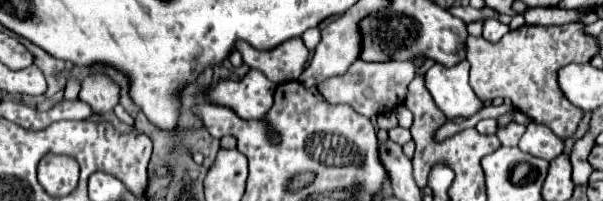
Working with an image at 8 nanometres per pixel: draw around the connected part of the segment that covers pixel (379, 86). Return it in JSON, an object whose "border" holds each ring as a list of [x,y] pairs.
{"border":[[[358,60],[358,64],[352,64],[352,68],[344,76],[334,76],[330,80],[324,80],[318,86],[318,92],[322,92],[324,100],[328,104],[348,104],[358,114],[366,118],[374,118],[386,112],[392,112],[396,106],[400,106],[406,100],[408,84],[414,78],[416,68],[410,62],[364,62]]]}

